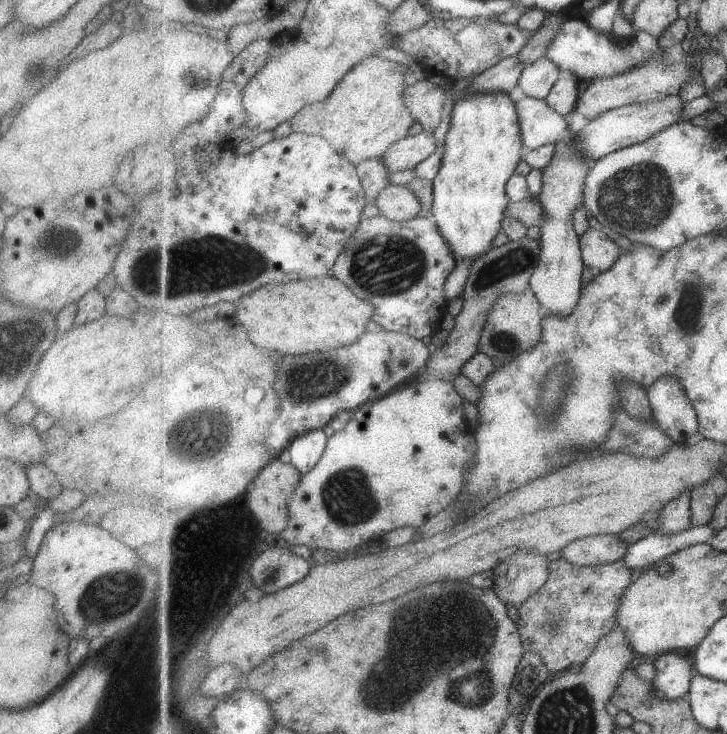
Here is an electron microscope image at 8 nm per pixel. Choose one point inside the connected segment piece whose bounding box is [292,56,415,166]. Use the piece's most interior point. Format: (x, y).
(365, 115)

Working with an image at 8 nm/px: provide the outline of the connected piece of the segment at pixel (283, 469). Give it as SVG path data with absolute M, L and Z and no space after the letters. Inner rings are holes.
M278 458L269 461L262 471L257 475L255 486L249 488L247 502L251 506L251 512L261 522L261 526L273 537L280 534L289 526L289 502L295 494L302 472L294 464L281 462ZM253 498L253 500L251 500Z

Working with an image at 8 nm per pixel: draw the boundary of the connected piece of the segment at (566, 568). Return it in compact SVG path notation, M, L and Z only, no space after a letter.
M562 556L551 561L549 568L551 572L547 582L518 612L519 630L526 652L537 652L554 677L562 674L571 664L585 665L587 658L597 650L597 644L600 644L611 630L616 630L616 613L625 590L633 583L633 569L623 558L609 564L579 566L571 564Z

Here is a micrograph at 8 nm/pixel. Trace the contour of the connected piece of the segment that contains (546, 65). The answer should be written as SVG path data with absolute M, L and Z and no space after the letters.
M547 57L537 60L521 74L518 86L526 97L547 99L559 81L561 70Z

